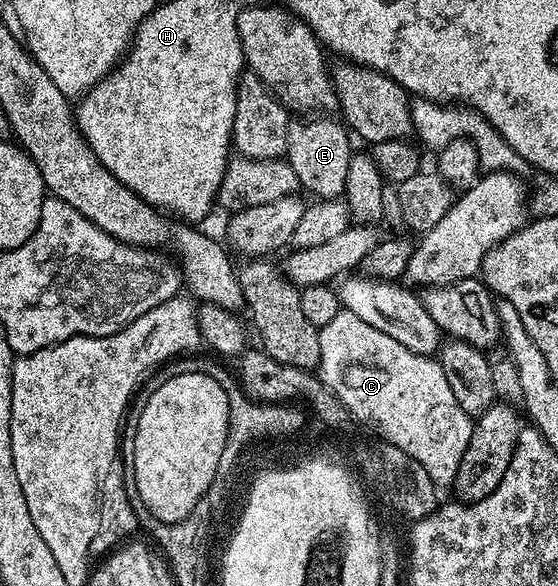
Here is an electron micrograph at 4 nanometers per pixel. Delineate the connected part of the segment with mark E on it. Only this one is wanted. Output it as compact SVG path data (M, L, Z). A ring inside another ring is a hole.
M306 118L303 120L306 120L303 122L303 124L294 124L291 123L289 127L287 127L286 130L286 155L284 159L287 160L288 163L292 165L296 165L297 170L298 170L298 182L299 185L303 189L307 188L308 191L311 192L312 195L311 197L317 198L318 200L336 200L339 199L345 193L346 191L346 183L348 182L348 162L350 161L351 155L352 155L352 147L350 148L350 140L351 137L348 135L347 129L343 127L341 123L336 124L332 120L310 120L314 118ZM298 136L306 136L303 138L302 141L299 142L298 144Z

